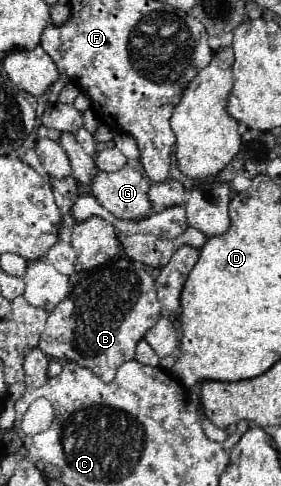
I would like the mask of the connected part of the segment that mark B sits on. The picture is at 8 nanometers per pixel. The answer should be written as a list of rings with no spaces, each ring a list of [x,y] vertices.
[[[126,257],[88,271],[70,289],[66,301],[60,301],[50,311],[38,347],[48,357],[74,361],[96,373],[104,383],[110,383],[118,365],[134,357],[134,349],[144,337],[146,327],[152,327],[160,317],[152,285],[152,277]]]

